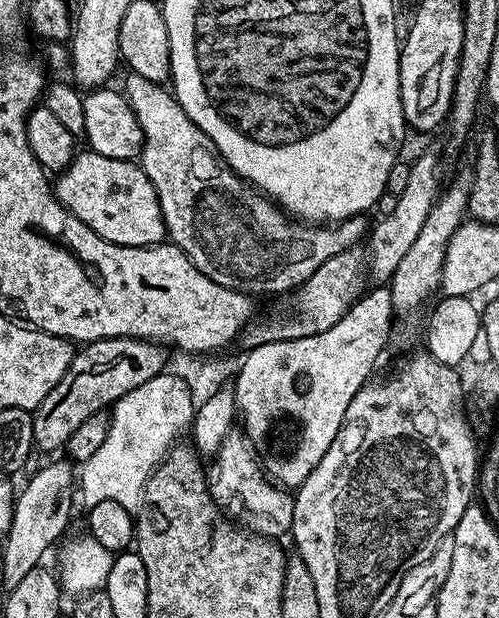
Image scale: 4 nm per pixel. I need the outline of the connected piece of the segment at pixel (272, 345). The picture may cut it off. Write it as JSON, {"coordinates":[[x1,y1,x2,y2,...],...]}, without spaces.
{"coordinates":[[377,285,375,287,377,288,369,292,366,290,361,296,358,296,356,302,349,307,347,313,345,313,331,329,324,330,323,333,304,335,302,338,280,339,277,342,265,342,263,345,250,348,244,354,243,367,241,367,240,371,234,376,233,384,235,387,237,411,239,412,241,423,243,419,243,424,241,425,246,435,246,440,251,444,255,453,258,455,266,476,284,488,295,489,299,487,302,481,310,475,315,465,322,459,323,453,330,448,335,433,341,428,343,417,346,415,347,406,350,405,351,398,370,380,372,376,370,374,375,367,375,363,387,345,391,333,391,325,395,323,393,302,391,301,391,293,388,286]]}

